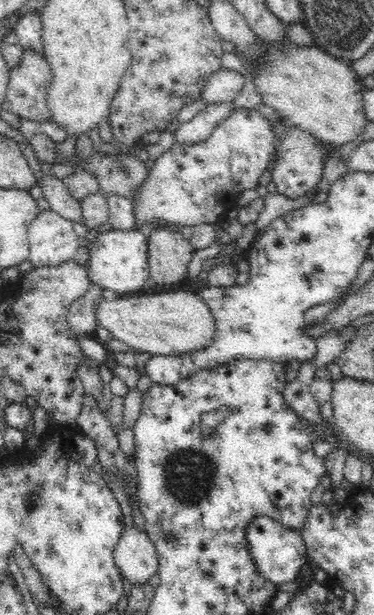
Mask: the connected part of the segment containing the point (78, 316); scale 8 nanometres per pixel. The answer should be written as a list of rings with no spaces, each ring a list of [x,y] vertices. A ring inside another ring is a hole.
[[[91,284],[89,290],[81,298],[70,304],[66,321],[75,334],[92,335],[98,322],[96,321],[96,302],[101,297],[112,298],[112,291],[107,291],[96,284]]]

